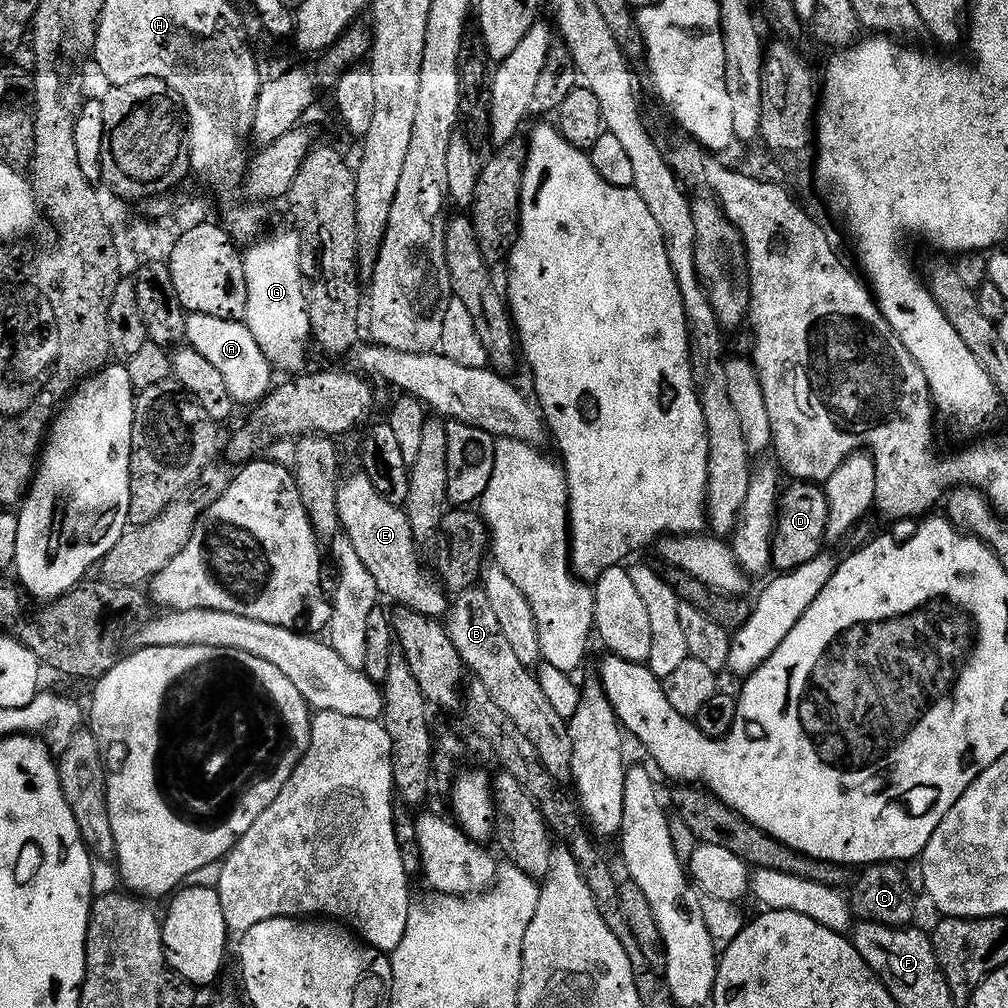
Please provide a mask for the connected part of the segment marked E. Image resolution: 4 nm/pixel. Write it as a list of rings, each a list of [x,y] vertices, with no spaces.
[[[362,470],[343,477],[338,490],[338,518],[343,535],[350,538],[362,566],[370,572],[381,597],[397,600],[397,605],[413,608],[418,614],[440,618],[450,607],[450,596],[431,571],[420,565],[418,546],[412,537],[408,513],[403,507],[386,502]]]

